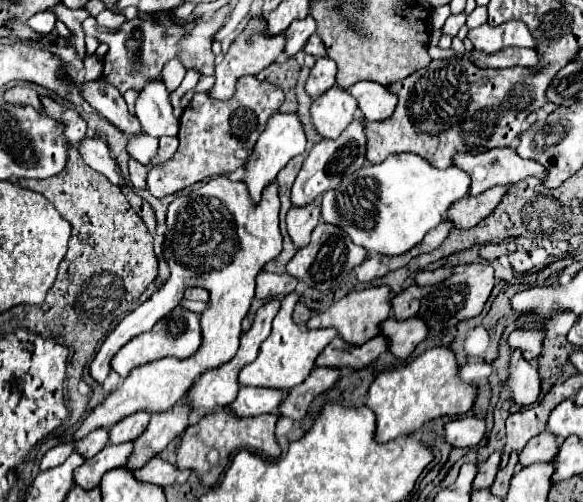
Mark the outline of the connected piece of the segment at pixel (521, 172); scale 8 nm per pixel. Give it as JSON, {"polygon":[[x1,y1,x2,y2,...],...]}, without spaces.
{"polygon":[[492,148,482,154,458,154,454,164,472,178,470,194,478,196,498,184,516,184,530,176,544,176,546,168,530,158,520,158,514,148]]}

